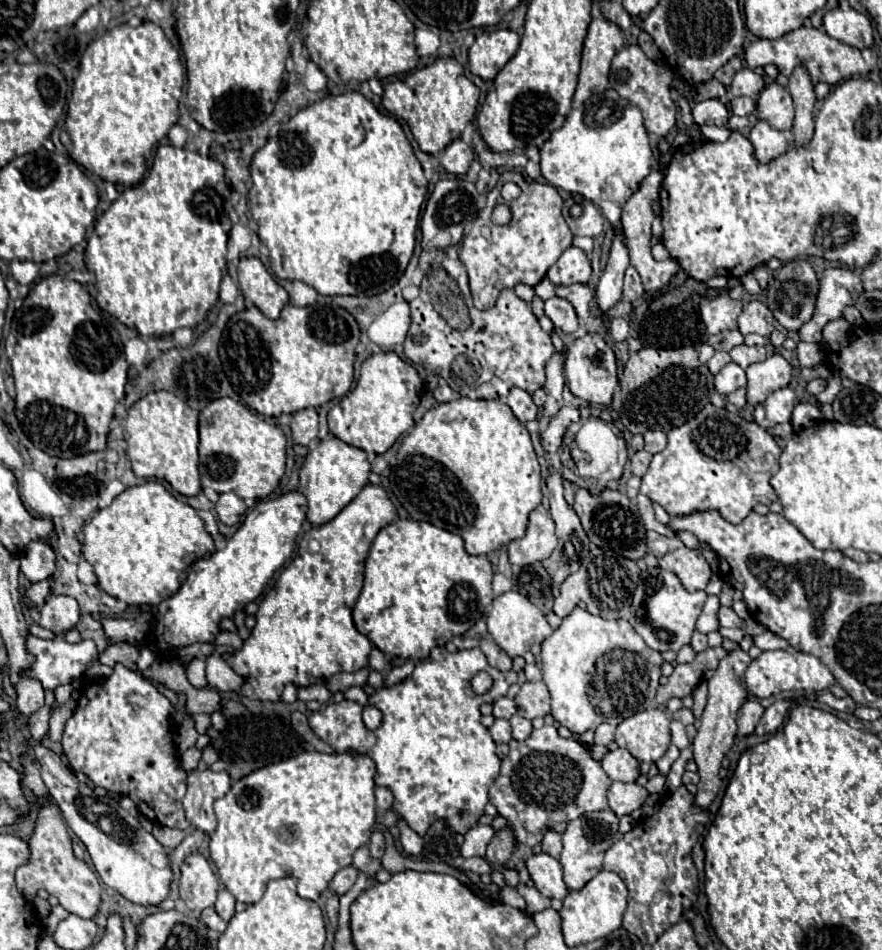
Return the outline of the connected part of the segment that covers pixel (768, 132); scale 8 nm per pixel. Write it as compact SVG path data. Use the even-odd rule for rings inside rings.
M757 120L757 124L751 128L749 140L755 148L755 156L761 162L769 162L771 158L783 154L783 150L789 148L789 142L781 130L775 130L765 120Z

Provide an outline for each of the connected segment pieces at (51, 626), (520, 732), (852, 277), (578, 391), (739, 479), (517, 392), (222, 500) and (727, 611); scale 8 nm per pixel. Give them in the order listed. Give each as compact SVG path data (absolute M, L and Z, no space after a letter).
M49 596L39 608L39 626L59 634L67 632L79 622L77 600L69 596Z
M515 714L509 722L511 722L511 726L513 726L513 738L515 738L515 740L527 740L527 738L531 736L531 732L533 732L531 720Z
M827 268L821 276L817 306L811 322L807 322L799 336L803 342L821 342L821 330L827 322L843 316L843 310L859 300L863 294L861 278L849 268Z
M585 334L583 338L577 338L567 348L567 360L565 360L565 378L571 388L571 392L589 404L609 404L617 386L617 366L615 366L615 354L605 344L605 340L599 334Z
M707 404L693 420L671 430L667 438L667 448L653 456L649 470L641 480L641 494L661 504L669 516L689 516L695 512L717 510L727 522L739 524L757 504L771 506L777 500L769 478L779 470L782 449L759 424L745 422L727 408L715 408L713 404Z
M511 388L509 396L507 396L507 404L509 408L513 410L515 418L521 422L521 424L527 424L531 420L537 420L537 406L533 404L531 396L521 390L521 388Z
M227 492L227 494L219 494L215 510L217 510L217 516L219 516L219 520L223 524L233 526L233 524L241 522L241 518L247 512L247 506L245 506L245 502L237 494Z
M721 606L721 610L719 610L719 622L725 628L744 628L746 633L749 634L749 622L741 620L733 612L733 608L729 608L729 606Z

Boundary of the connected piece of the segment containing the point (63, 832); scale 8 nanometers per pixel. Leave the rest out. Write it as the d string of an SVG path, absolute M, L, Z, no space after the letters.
M53 804L39 806L39 820L37 820L37 828L29 840L29 846L31 846L29 864L19 866L19 870L15 872L15 880L17 880L17 886L23 892L23 896L27 900L33 900L37 896L37 890L45 888L49 894L59 898L61 906L67 912L77 914L79 918L89 918L89 920L95 918L99 914L99 906L101 906L99 878L83 860L75 858L69 830L67 830L57 806L53 806Z

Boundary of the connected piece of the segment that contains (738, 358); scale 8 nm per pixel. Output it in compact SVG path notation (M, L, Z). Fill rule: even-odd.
M745 344L735 346L729 354L731 354L731 360L737 362L741 368L747 368L749 364L755 364L755 362L761 362L761 360L767 358L767 352L765 352L763 346L751 348L751 346L745 346Z

